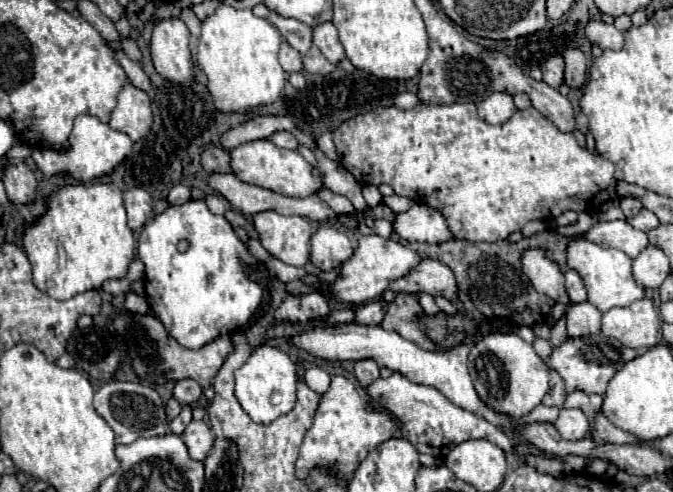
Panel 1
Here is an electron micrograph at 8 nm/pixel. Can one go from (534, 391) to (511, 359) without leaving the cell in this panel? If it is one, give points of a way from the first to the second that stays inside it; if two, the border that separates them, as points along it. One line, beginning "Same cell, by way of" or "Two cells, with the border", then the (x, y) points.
Same cell, by way of (519, 378)

